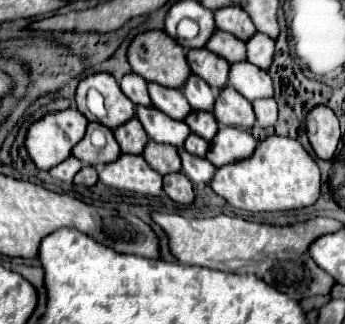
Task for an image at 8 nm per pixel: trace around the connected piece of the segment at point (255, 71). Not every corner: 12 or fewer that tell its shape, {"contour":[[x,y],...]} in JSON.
{"contour":[[247,59],[231,63],[229,85],[249,101],[273,97],[271,77]]}

